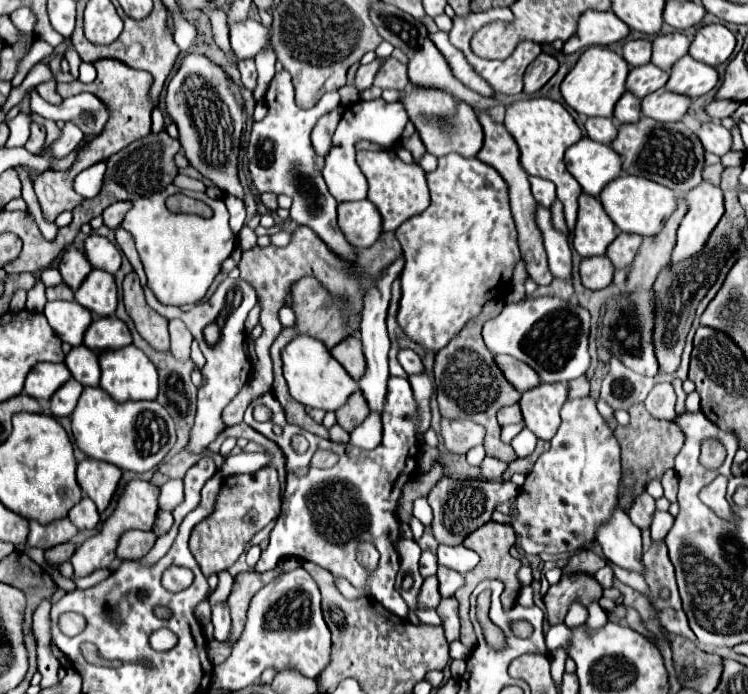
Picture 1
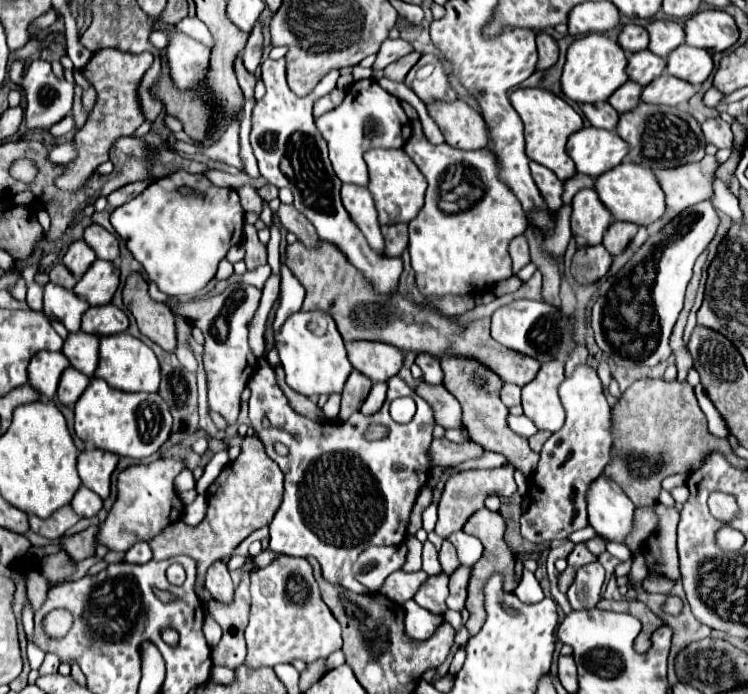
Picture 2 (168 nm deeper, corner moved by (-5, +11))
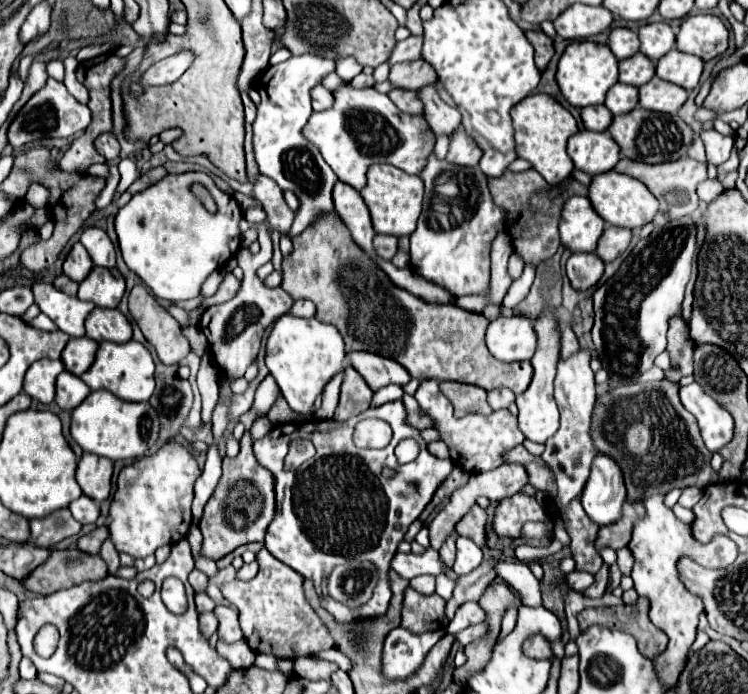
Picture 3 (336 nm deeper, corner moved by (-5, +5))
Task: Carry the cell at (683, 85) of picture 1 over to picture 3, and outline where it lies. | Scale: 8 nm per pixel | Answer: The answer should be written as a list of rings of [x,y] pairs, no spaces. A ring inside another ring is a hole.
[[[672,49],[662,59],[658,59],[656,77],[676,83],[676,85],[684,87],[686,91],[690,91],[698,85],[702,67],[704,67],[704,63],[696,55],[688,55],[678,49]]]

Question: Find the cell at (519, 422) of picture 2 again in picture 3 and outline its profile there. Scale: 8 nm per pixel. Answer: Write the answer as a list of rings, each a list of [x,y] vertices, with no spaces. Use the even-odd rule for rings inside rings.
[[[434,379],[422,381],[414,397],[416,397],[420,409],[424,411],[424,415],[428,415],[434,421],[432,427],[438,431],[440,441],[444,441],[450,447],[452,463],[470,475],[500,467],[504,463],[504,453],[514,449],[516,445],[520,445],[526,439],[522,435],[522,431],[518,429],[516,417],[508,409],[498,409],[498,411],[492,411],[490,415],[466,415],[464,419],[454,419],[452,405],[440,393],[438,381],[434,381]]]

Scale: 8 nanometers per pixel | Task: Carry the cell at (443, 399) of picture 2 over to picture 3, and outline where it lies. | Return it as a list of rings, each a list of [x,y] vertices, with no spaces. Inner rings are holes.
[[[404,395],[402,397],[402,403],[406,407],[406,419],[410,419],[412,427],[418,427],[418,429],[426,429],[426,427],[432,427],[432,419],[428,419],[426,415],[422,415],[416,399],[412,395]]]

